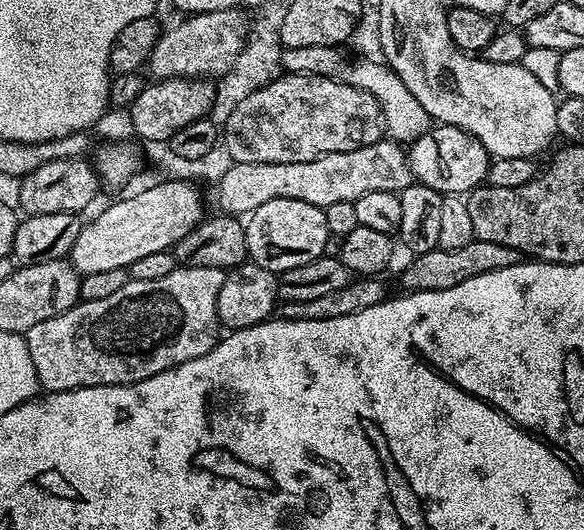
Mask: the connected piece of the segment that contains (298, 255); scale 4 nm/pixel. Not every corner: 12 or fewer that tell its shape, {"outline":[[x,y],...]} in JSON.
{"outline":[[289,197],[246,216],[248,260],[276,273],[321,258],[323,208]]}

